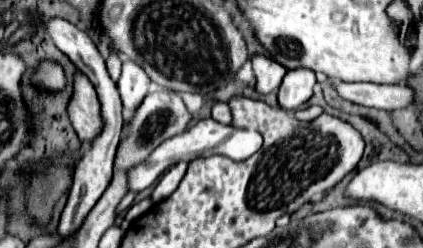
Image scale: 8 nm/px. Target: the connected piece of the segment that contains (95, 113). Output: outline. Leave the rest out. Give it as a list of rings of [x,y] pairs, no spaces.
[[[84,74],[76,76],[74,96],[68,106],[68,112],[72,126],[82,142],[82,152],[86,152],[94,142],[94,136],[102,132],[102,108],[94,86]]]

